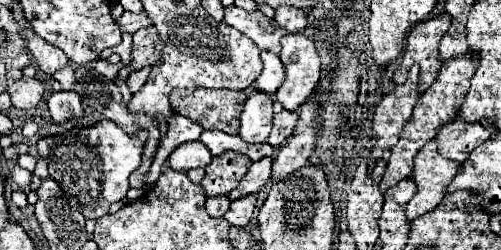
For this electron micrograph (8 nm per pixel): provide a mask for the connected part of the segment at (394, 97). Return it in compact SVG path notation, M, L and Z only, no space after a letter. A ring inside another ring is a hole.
M414 65L404 85L398 85L390 91L374 113L374 135L376 135L376 149L372 151L374 159L380 159L384 151L392 149L398 143L398 135L402 127L410 121L412 109L420 99L418 89L418 71L420 67Z

